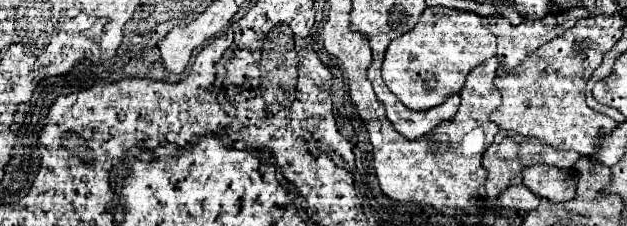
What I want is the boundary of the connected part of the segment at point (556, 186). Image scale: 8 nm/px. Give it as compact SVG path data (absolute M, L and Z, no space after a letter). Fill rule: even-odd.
M535 164L523 170L523 184L539 198L567 202L575 196L577 172L573 168L565 170L549 164Z

